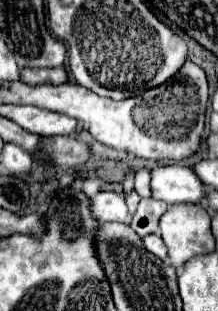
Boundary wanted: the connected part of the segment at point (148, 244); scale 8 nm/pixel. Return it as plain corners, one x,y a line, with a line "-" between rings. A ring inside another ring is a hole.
147,235
147,237
143,237
143,243
145,243
145,249
151,251
153,255
157,255
159,259
167,257
167,247
165,247
161,235

